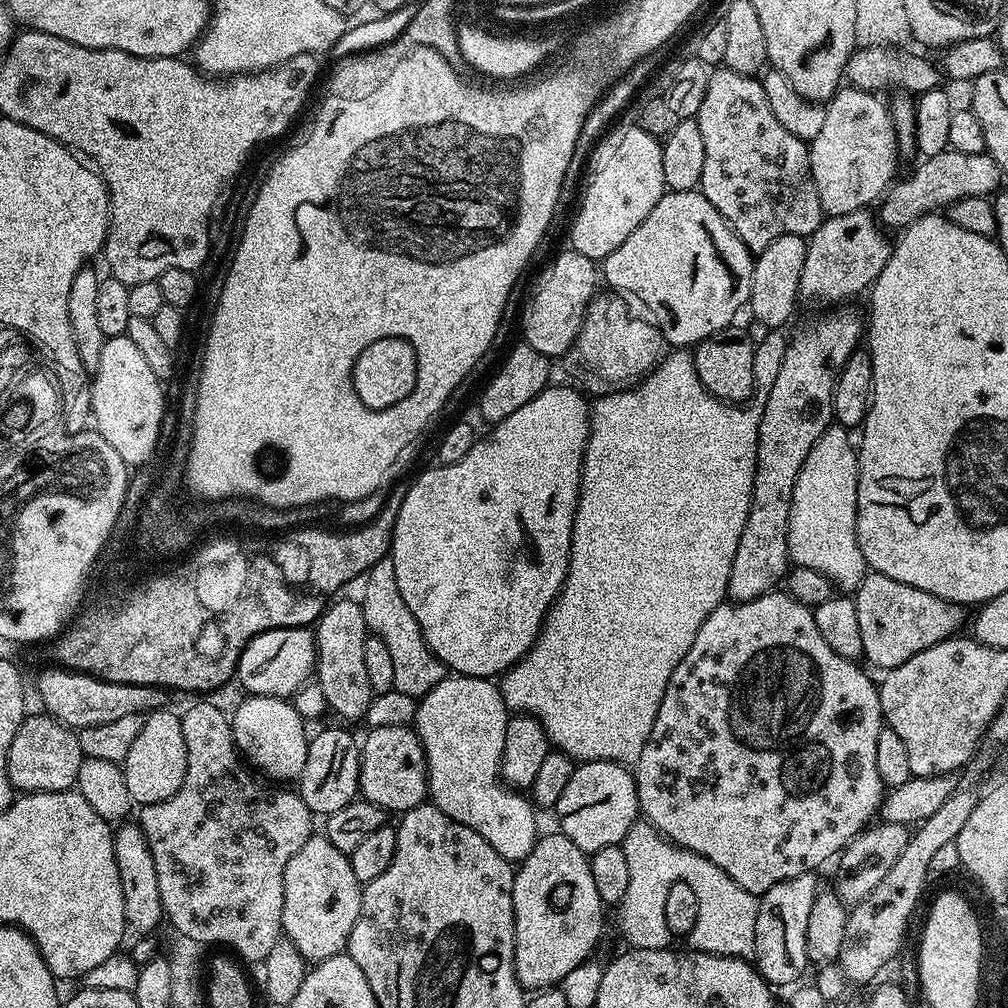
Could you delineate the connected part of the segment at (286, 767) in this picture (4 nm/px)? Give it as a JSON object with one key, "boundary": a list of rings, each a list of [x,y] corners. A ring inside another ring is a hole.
{"boundary":[[[248,694],[243,698],[245,700],[237,706],[236,713],[233,711],[230,716],[236,751],[257,773],[265,772],[272,779],[269,781],[299,781],[302,766],[306,766],[310,732],[304,729],[306,721],[298,714],[295,703],[283,696]]]}

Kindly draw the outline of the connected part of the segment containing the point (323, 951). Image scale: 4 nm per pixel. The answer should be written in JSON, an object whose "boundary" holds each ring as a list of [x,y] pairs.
{"boundary":[[[323,834],[309,836],[302,850],[286,862],[284,871],[284,897],[282,898],[282,932],[290,942],[303,954],[305,961],[319,962],[331,956],[341,955],[348,947],[348,939],[354,930],[354,922],[358,922],[358,914],[362,906],[364,889],[354,878],[352,861],[338,850],[328,837]]]}

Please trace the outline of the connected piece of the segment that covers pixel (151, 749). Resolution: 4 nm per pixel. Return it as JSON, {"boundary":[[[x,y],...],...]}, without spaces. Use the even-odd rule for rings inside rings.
{"boundary":[[[157,710],[144,716],[142,731],[138,733],[137,740],[130,746],[130,754],[126,754],[124,759],[122,767],[126,774],[126,790],[130,790],[133,805],[143,806],[166,802],[166,798],[178,794],[178,790],[182,786],[182,778],[186,778],[186,758],[188,755],[186,754],[186,741],[182,739],[180,717],[175,711],[173,713],[168,711]]]}

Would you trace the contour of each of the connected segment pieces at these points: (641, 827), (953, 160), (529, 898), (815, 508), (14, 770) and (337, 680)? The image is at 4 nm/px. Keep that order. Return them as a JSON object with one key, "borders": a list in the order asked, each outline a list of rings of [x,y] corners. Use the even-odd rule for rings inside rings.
{"borders":[[[[638,820],[621,845],[629,868],[629,886],[618,903],[618,928],[631,947],[649,947],[652,934],[665,918],[666,892],[678,881],[686,882],[698,898],[698,922],[686,940],[697,952],[748,958],[754,950],[754,918],[758,918],[758,896],[742,890],[730,874],[700,854],[667,841],[647,821]]],[[[951,150],[934,154],[919,161],[916,173],[909,180],[897,179],[879,201],[879,219],[888,230],[903,230],[919,216],[927,216],[935,204],[947,206],[967,196],[991,197],[1001,187],[1002,173],[987,154],[962,154]],[[884,219],[884,220],[883,220]]],[[[553,830],[549,836],[541,835],[537,839],[535,846],[530,850],[530,854],[525,860],[519,861],[518,867],[515,869],[512,878],[512,902],[514,904],[514,944],[512,950],[512,965],[516,971],[516,982],[525,990],[539,990],[541,988],[554,988],[559,985],[560,981],[566,978],[576,966],[593,955],[592,947],[600,940],[600,935],[604,932],[604,911],[606,905],[600,900],[598,889],[594,886],[594,880],[591,878],[591,866],[589,857],[582,850],[578,850],[578,846],[574,846],[574,842],[570,842],[570,838],[566,838],[564,833],[559,830]]],[[[840,425],[830,426],[810,454],[806,454],[803,470],[794,482],[790,526],[787,530],[789,559],[797,567],[818,570],[844,592],[855,591],[868,570],[864,555],[857,545],[857,449],[853,441],[851,444],[849,436],[849,431]]],[[[25,715],[14,742],[8,751],[8,777],[13,789],[21,793],[67,792],[75,789],[78,766],[82,766],[85,756],[80,749],[80,737],[73,729],[59,724],[53,716]]],[[[336,598],[325,607],[314,624],[316,637],[315,683],[320,685],[322,698],[326,698],[328,712],[344,720],[363,721],[374,693],[366,675],[366,638],[369,629],[363,618],[361,605],[354,599]]]]}

